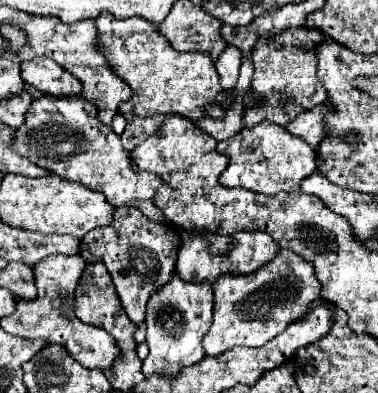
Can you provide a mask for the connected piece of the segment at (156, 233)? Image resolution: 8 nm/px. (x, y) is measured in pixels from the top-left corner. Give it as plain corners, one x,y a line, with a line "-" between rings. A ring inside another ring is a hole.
118,207
115,208
114,212
114,222
106,228
98,228
92,232
92,236
96,234
96,240
85,239
82,241
82,251
83,245
88,247
91,253
91,250
94,249
94,246
100,246
100,252
102,256
92,256
90,252
82,252
84,256
88,256
90,260
86,260
88,264
94,264
94,262
104,262
104,266
108,268
110,276
112,276
112,282
118,290
118,296
122,300
122,306
128,314
128,318
140,326
144,322
144,316
146,316
146,304
148,304
148,296
152,296
152,292
158,292
164,284
168,284
168,278
172,278
174,270
176,270
176,256
178,256
178,250
182,246
182,240
180,236
176,236
176,232
172,232
172,228
168,228
166,224
160,224
160,222
154,222
154,220
148,220
148,216
144,216
138,208
134,207

